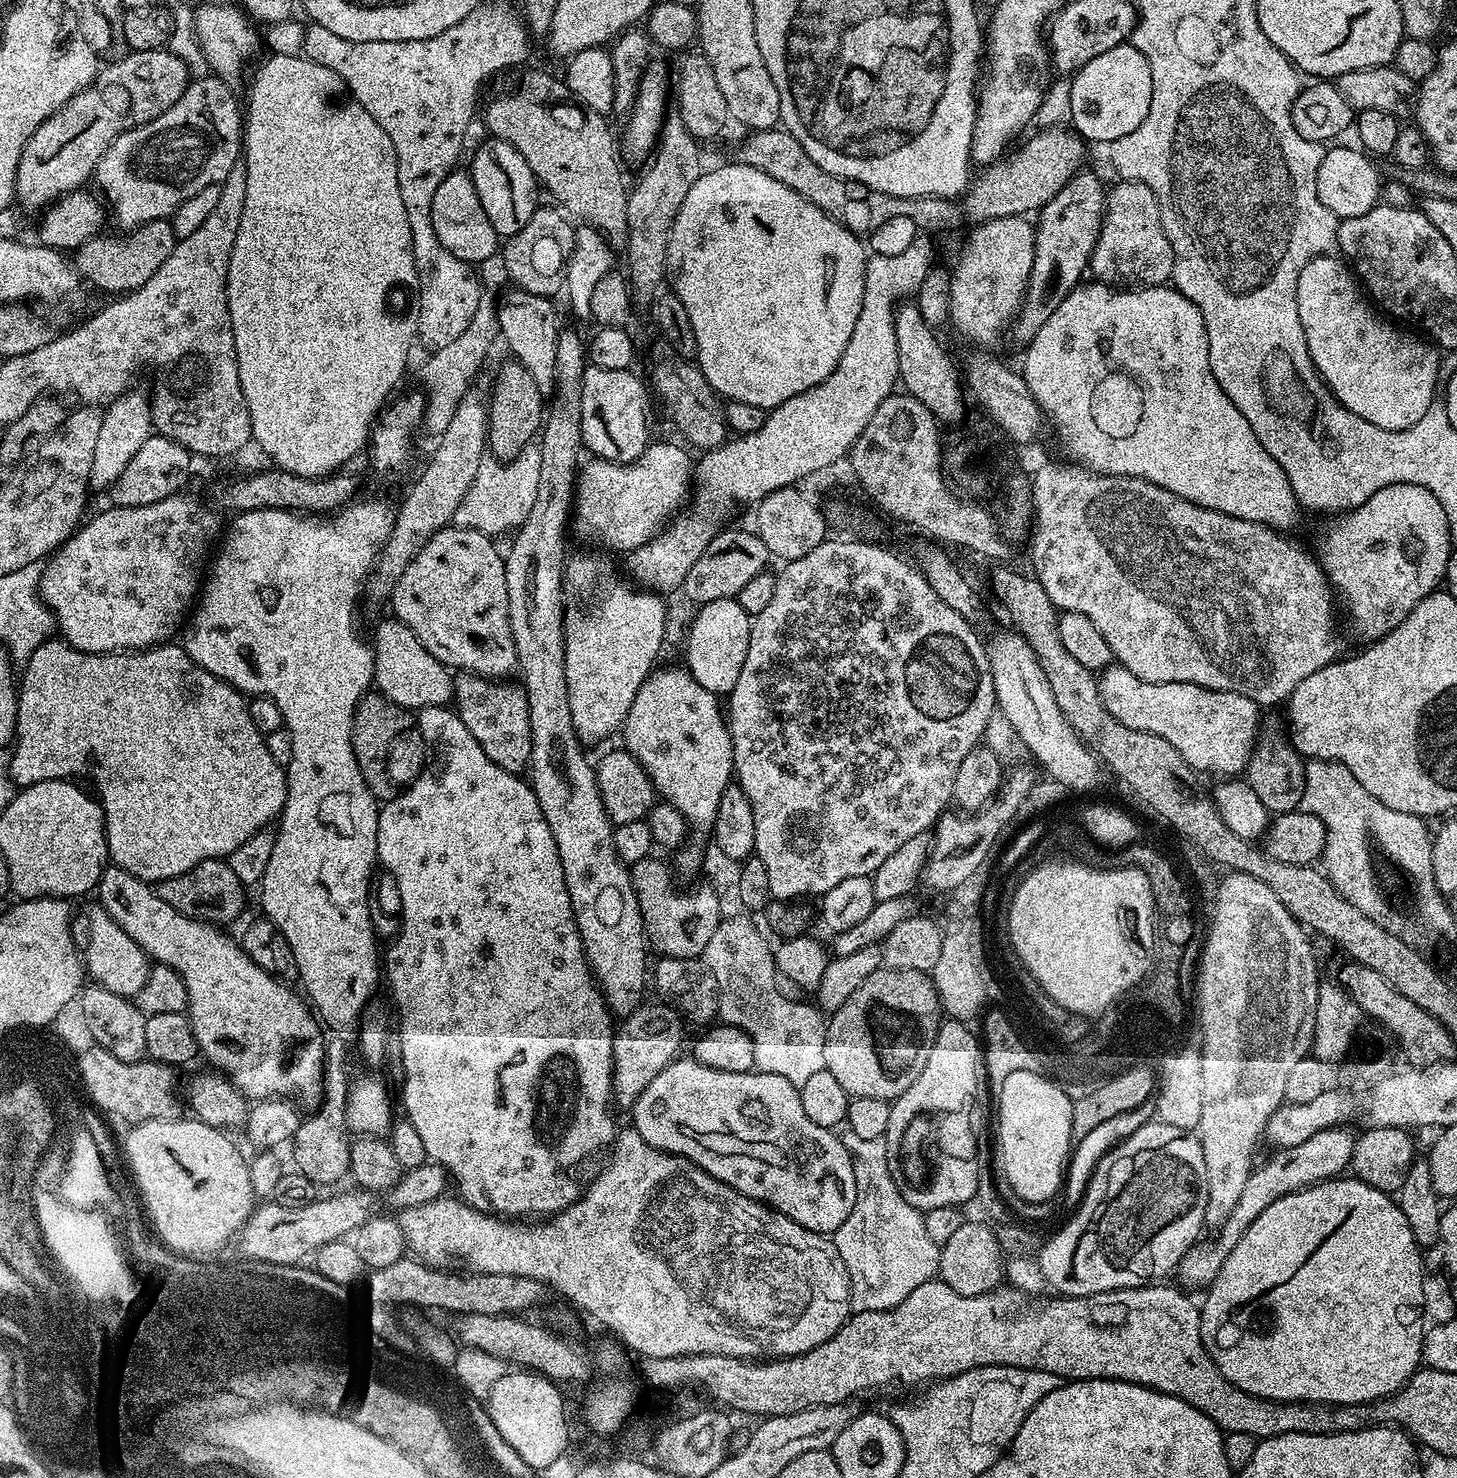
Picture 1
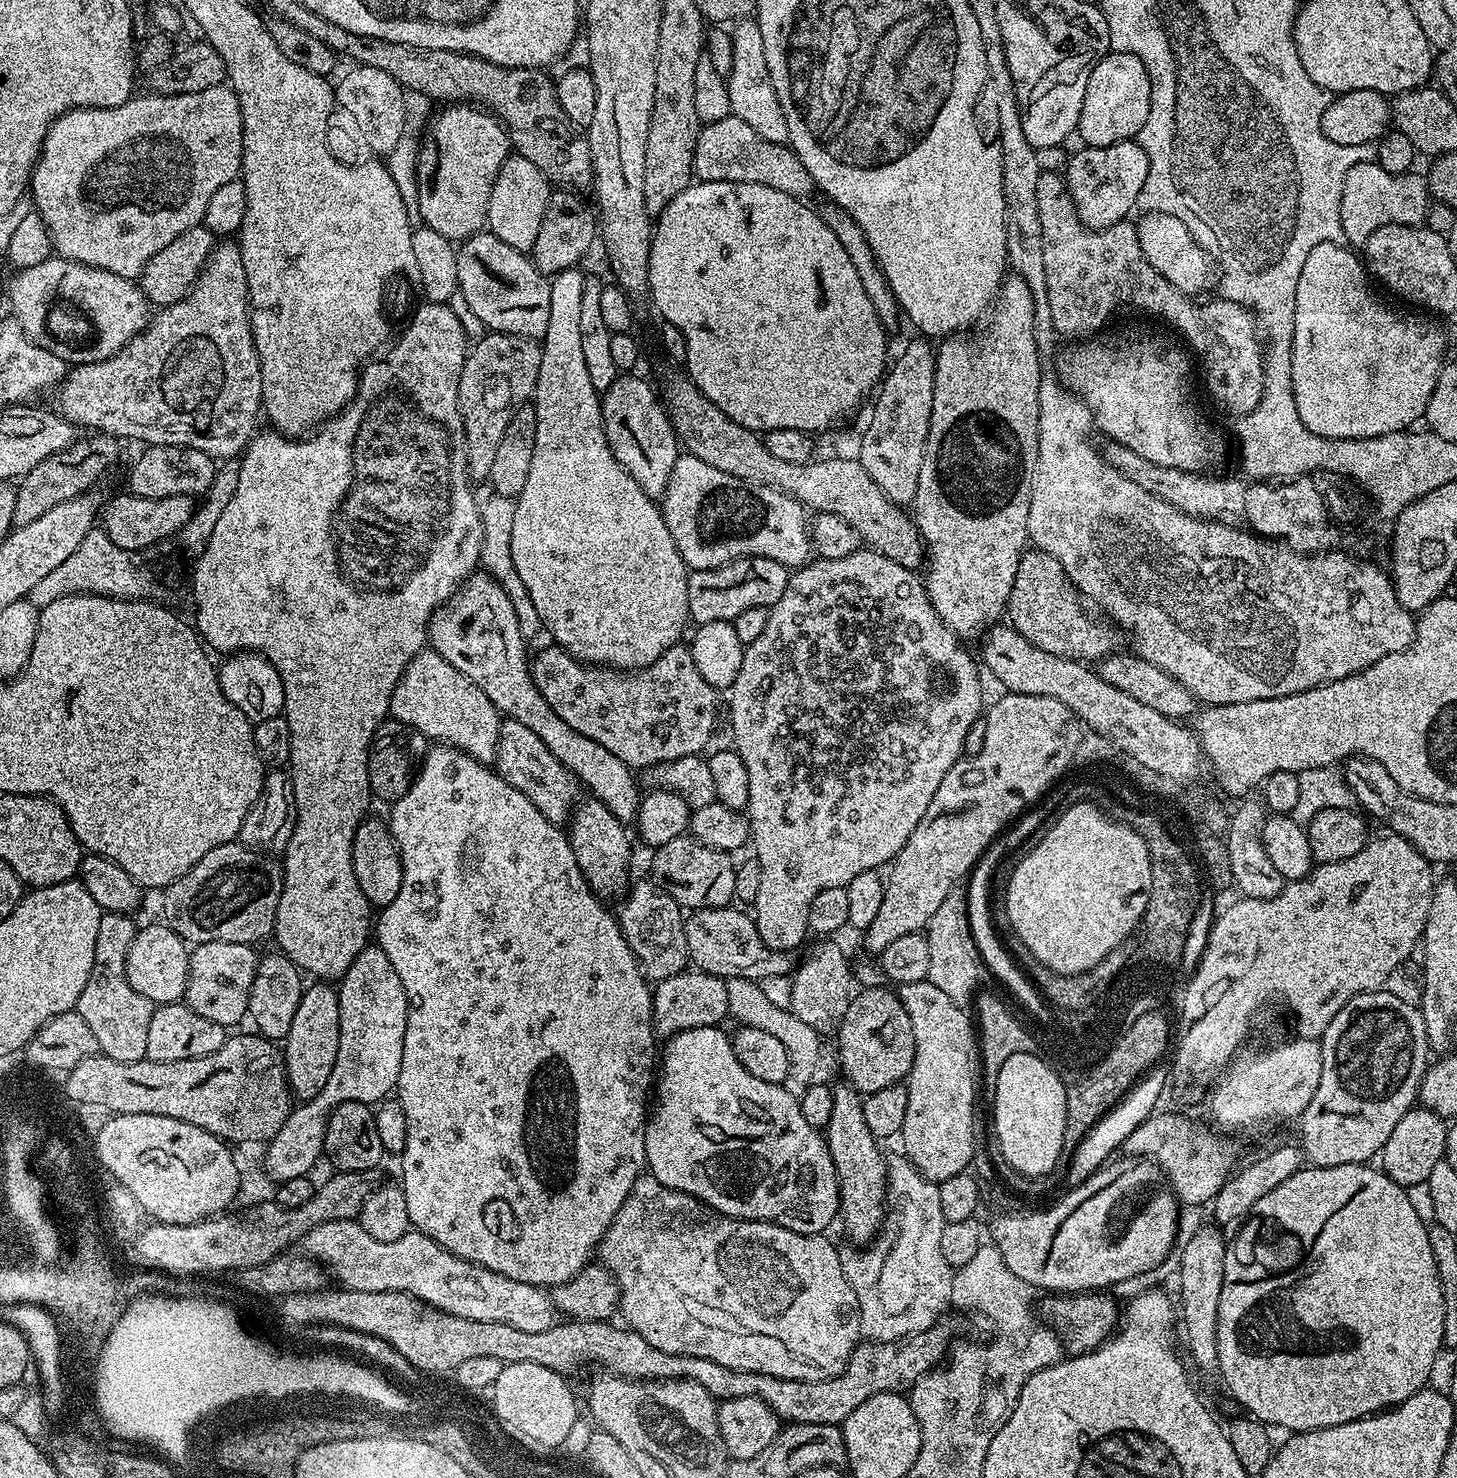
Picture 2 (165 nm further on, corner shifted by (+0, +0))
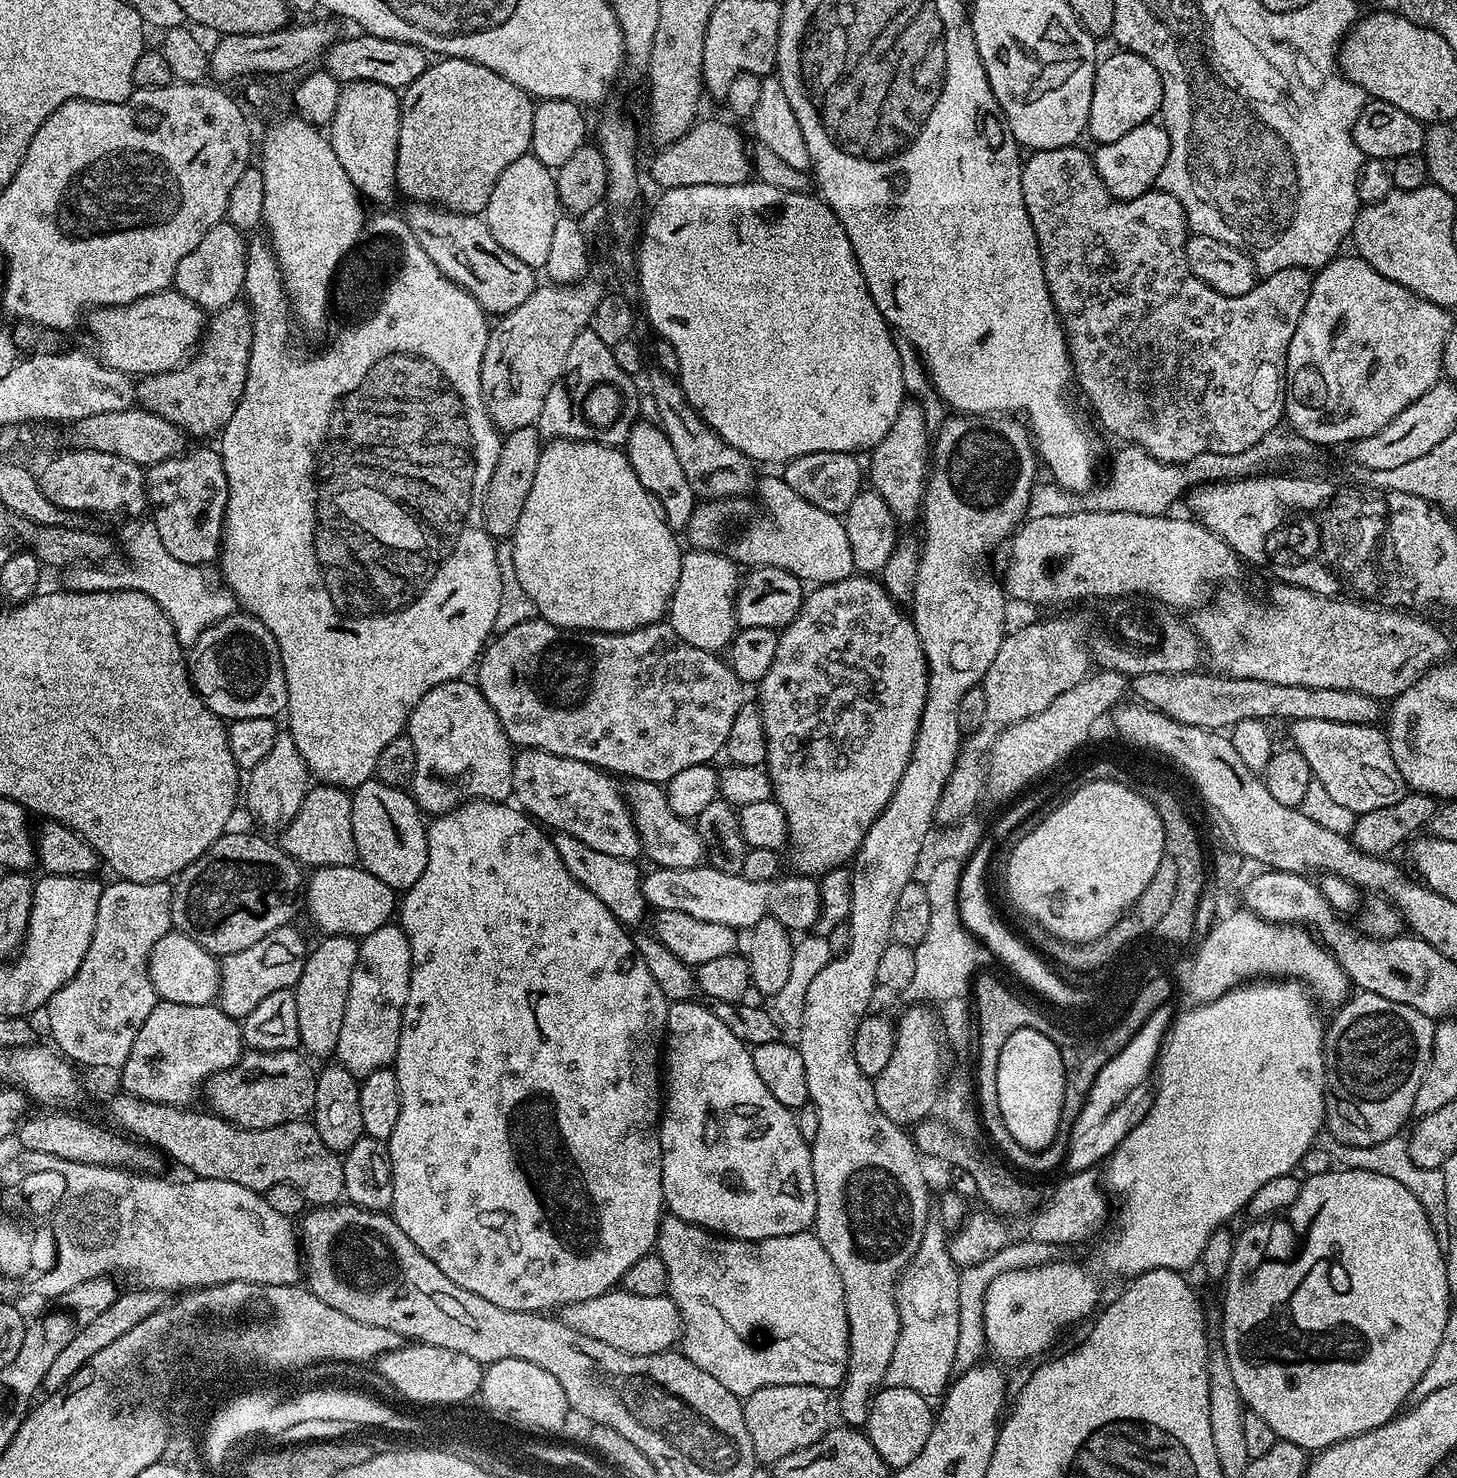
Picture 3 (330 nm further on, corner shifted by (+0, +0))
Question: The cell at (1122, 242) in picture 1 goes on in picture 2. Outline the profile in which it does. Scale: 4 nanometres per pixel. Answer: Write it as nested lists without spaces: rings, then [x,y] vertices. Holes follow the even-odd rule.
[[[1144,212],[1141,217],[1136,224],[1136,233],[1146,262],[1150,262],[1150,266],[1154,266],[1154,270],[1158,270],[1158,274],[1182,294],[1199,297],[1199,292],[1206,291],[1208,283],[1214,280],[1214,264],[1208,253],[1198,246],[1194,234],[1190,234],[1178,218],[1161,212]]]

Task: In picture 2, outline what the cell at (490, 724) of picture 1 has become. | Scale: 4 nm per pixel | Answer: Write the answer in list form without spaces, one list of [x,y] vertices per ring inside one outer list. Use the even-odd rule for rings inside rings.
[[[501,719],[494,768],[502,779],[514,786],[514,790],[522,790],[522,794],[526,794],[526,798],[530,798],[530,802],[534,802],[534,806],[538,806],[538,810],[542,810],[552,824],[563,825],[571,817],[572,809],[578,803],[576,777],[570,769],[562,766],[562,762],[558,762],[558,758],[554,758],[554,754],[550,754],[546,742],[542,742],[534,730],[522,726],[522,722]]]

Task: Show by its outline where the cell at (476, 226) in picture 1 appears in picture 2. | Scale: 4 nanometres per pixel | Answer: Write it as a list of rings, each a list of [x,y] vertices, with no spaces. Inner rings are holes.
[[[452,102],[447,106],[442,107],[440,113],[436,117],[431,117],[432,125],[428,128],[428,133],[424,136],[424,141],[421,139],[418,144],[418,151],[416,154],[416,181],[418,182],[418,212],[421,214],[423,220],[423,227],[430,230],[437,231],[438,234],[442,234],[443,238],[450,240],[451,242],[463,242],[468,240],[472,236],[478,235],[479,232],[485,231],[488,223],[488,207],[490,206],[490,190],[494,186],[494,182],[498,178],[498,170],[504,161],[508,159],[510,155],[510,143],[508,132],[501,124],[500,120],[492,114],[492,112],[485,110],[480,106],[473,106],[467,102]]]

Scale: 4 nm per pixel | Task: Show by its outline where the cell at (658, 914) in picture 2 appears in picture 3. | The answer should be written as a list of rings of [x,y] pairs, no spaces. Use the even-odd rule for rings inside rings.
[[[565,832],[555,833],[554,839],[558,856],[566,862],[566,870],[570,870],[572,877],[586,886],[594,898],[602,898],[621,924],[633,926],[643,922],[646,905],[642,894],[642,872],[635,868],[637,865],[633,861],[614,858],[614,854],[602,854],[602,850],[594,850],[594,846],[586,846],[586,842],[578,842],[578,838]]]

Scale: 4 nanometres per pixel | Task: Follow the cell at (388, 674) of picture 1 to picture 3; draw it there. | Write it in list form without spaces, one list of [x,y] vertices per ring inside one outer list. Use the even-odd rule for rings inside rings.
[[[467,679],[451,680],[442,686],[434,686],[414,706],[408,715],[406,734],[410,742],[414,742],[416,755],[416,769],[410,785],[411,795],[420,808],[421,813],[439,814],[450,812],[467,804],[469,800],[495,800],[504,802],[512,796],[512,761],[514,759],[514,745],[502,730],[498,714],[486,702],[479,687]]]

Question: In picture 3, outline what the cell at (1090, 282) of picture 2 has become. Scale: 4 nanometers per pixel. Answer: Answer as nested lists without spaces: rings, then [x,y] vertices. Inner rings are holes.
[[[1069,146],[1066,148],[1055,148],[1054,150],[1042,150],[1041,152],[1033,151],[1029,160],[1023,161],[1020,177],[1022,178],[1022,198],[1026,202],[1026,210],[1030,214],[1030,222],[1034,226],[1034,234],[1038,238],[1038,250],[1042,258],[1042,270],[1046,278],[1046,286],[1050,290],[1050,298],[1056,307],[1056,313],[1060,315],[1060,324],[1064,327],[1064,336],[1068,340],[1068,355],[1072,357],[1072,372],[1075,383],[1080,384],[1080,388],[1084,391],[1084,396],[1088,399],[1090,407],[1096,411],[1096,416],[1100,419],[1100,424],[1112,436],[1117,436],[1120,442],[1128,444],[1136,444],[1139,448],[1144,448],[1149,452],[1155,460],[1160,460],[1163,464],[1185,464],[1190,458],[1198,458],[1198,454],[1222,454],[1223,456],[1233,456],[1234,454],[1242,454],[1246,450],[1250,450],[1261,440],[1266,434],[1270,434],[1279,424],[1279,420],[1285,419],[1284,415],[1284,386],[1286,377],[1286,362],[1288,361],[1288,347],[1290,346],[1290,338],[1294,338],[1294,330],[1298,330],[1298,318],[1302,318],[1302,310],[1306,310],[1306,298],[1310,298],[1310,290],[1312,289],[1313,273],[1307,268],[1287,268],[1286,270],[1278,270],[1274,274],[1263,277],[1257,283],[1256,287],[1251,288],[1246,294],[1241,296],[1227,296],[1218,290],[1214,290],[1210,286],[1206,286],[1206,282],[1199,280],[1190,270],[1188,265],[1188,249],[1186,247],[1190,235],[1188,227],[1188,218],[1184,214],[1184,208],[1178,202],[1178,198],[1174,198],[1170,194],[1153,190],[1142,194],[1138,198],[1130,198],[1129,200],[1113,200],[1112,195],[1106,190],[1106,186],[1102,182],[1102,178],[1098,178],[1096,173],[1096,161],[1091,155],[1088,156],[1080,149],[1080,146]]]

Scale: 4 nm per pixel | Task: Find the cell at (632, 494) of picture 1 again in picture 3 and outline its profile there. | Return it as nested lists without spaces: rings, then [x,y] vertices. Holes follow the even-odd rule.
[[[779,475],[768,476],[761,484],[759,481],[754,492],[755,495],[760,495],[760,501],[748,500],[752,498],[744,496],[731,496],[728,500],[697,503],[686,529],[689,545],[693,549],[716,552],[732,560],[737,566],[748,564],[747,566],[781,568],[812,586],[842,582],[842,578],[854,575],[854,554],[850,550],[850,538],[846,538],[846,526],[839,515],[811,505],[805,498],[799,497]]]

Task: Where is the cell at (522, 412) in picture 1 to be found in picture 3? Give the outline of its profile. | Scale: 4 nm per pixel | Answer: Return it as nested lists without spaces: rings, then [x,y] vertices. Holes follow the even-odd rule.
[[[522,426],[522,430],[514,430],[501,439],[498,462],[494,466],[494,474],[490,474],[484,495],[484,525],[492,537],[511,537],[518,526],[522,506],[526,506],[530,485],[534,483],[534,474],[538,470],[541,447],[542,437],[536,426]]]

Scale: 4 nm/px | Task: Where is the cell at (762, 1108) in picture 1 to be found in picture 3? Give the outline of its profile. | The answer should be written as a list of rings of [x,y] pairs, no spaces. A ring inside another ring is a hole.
[[[695,999],[678,1000],[668,1005],[668,1030],[666,1033],[666,1095],[662,1100],[662,1119],[660,1122],[660,1145],[662,1146],[662,1194],[667,1211],[686,1222],[706,1228],[731,1240],[765,1240],[786,1234],[807,1232],[816,1222],[816,1191],[814,1190],[814,1166],[812,1165],[812,1149],[809,1141],[802,1138],[802,1130],[798,1130],[796,1112],[782,1106],[770,1090],[766,1090],[766,1082],[758,1078],[758,1070],[754,1070],[754,1058],[749,1045],[743,1044],[729,1028],[718,1018],[707,1003],[696,1004]]]

